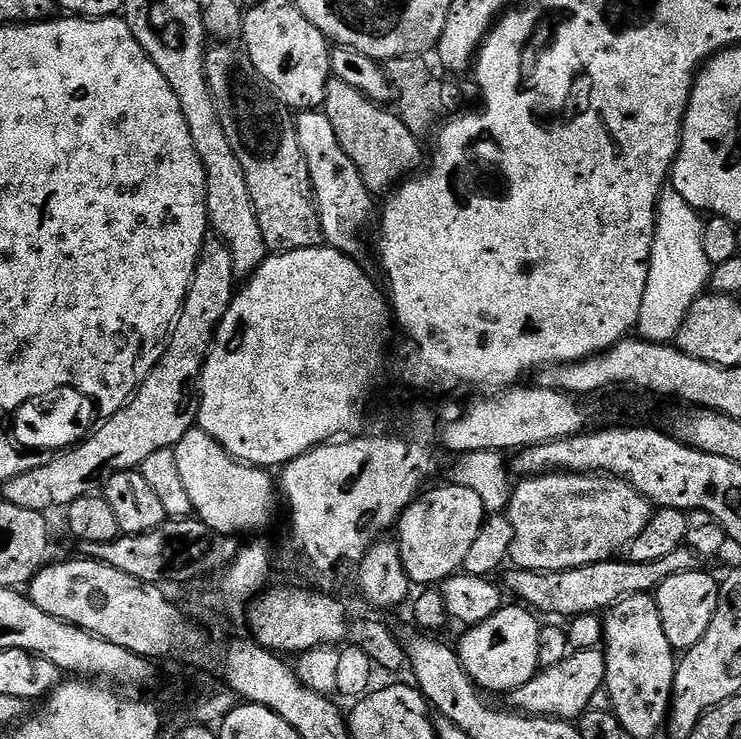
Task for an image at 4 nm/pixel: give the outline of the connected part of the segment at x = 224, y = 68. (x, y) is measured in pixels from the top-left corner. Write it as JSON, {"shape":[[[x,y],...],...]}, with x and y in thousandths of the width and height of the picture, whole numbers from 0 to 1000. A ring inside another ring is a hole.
{"shape":[[[291,57],[277,69],[275,100],[305,192],[321,214],[321,225],[327,225],[332,257],[337,257],[337,273],[363,342],[433,334],[437,313],[421,264],[421,241],[413,230],[408,198],[402,198],[399,169],[383,142],[343,95],[335,72],[312,58]]]}

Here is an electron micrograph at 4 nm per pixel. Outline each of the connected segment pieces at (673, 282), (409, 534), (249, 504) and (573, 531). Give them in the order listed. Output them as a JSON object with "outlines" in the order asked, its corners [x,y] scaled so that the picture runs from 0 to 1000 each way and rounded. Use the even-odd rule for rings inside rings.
{"outlines":[[[[897,253],[885,280],[885,315],[877,344],[877,371],[872,376],[872,398],[861,425],[857,448],[865,461],[877,465],[907,465],[937,409],[951,399],[961,378],[964,359],[953,349],[947,333],[950,298],[906,254]]],[[[599,652],[595,660],[582,660],[563,671],[537,705],[543,766],[552,786],[567,790],[561,793],[588,793],[619,775],[656,702],[649,674],[629,658]]],[[[269,576],[259,581],[236,604],[240,620],[240,636],[251,664],[256,667],[260,694],[270,708],[277,709],[285,720],[294,720],[300,725],[312,727],[313,720],[351,720],[367,704],[375,682],[375,655],[366,637],[344,633],[340,628],[328,628],[317,622],[283,587],[278,587]]],[[[754,637],[741,639],[738,644],[715,644],[700,654],[690,662],[683,691],[694,717],[688,758],[695,767],[722,774],[775,771],[780,766],[796,766],[835,754],[872,714],[883,691],[881,682],[870,671],[833,644]]]]}

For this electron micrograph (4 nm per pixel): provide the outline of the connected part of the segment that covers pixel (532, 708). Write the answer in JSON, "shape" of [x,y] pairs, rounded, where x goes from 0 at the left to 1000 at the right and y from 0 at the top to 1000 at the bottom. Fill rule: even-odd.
{"shape":[[[792,877],[784,882],[772,880],[753,901],[729,904],[710,928],[699,928],[684,938],[684,957],[703,969],[734,969],[740,974],[781,976],[800,957],[799,946],[811,940],[818,917],[818,890],[810,877]]]}

